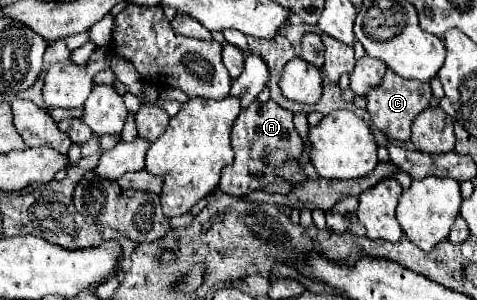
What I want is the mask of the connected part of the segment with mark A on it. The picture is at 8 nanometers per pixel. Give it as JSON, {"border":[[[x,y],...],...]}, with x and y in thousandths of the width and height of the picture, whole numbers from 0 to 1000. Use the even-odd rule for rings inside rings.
{"border":[[[535,337],[501,377],[484,437],[484,490],[493,503],[493,537],[484,557],[468,563],[459,630],[493,657],[514,657],[518,643],[543,637],[560,610],[572,610],[581,597],[577,570],[568,570],[568,557],[560,557],[560,537],[551,530],[560,503],[593,497],[610,510],[610,523],[623,537],[631,537],[631,517],[635,517],[635,470],[614,417],[614,377],[585,357],[577,337],[556,337],[556,343]]]}

